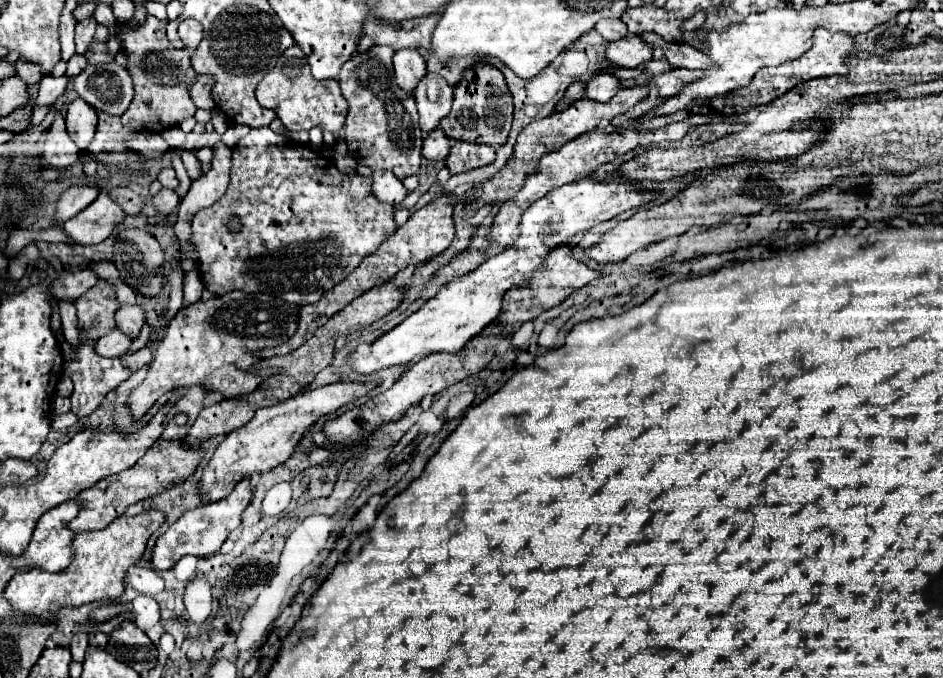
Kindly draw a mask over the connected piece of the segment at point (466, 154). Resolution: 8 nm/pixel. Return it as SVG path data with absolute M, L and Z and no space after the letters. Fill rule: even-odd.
M455 142L447 156L447 168L451 174L461 174L493 162L495 162L495 150L489 144Z

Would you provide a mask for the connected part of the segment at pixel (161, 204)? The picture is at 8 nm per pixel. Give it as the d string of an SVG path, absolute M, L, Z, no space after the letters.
M161 188L161 190L159 190L159 194L153 198L153 204L155 204L155 208L157 208L161 214L169 216L169 214L177 208L179 200L181 200L181 198L177 196L177 192L175 192L175 190Z

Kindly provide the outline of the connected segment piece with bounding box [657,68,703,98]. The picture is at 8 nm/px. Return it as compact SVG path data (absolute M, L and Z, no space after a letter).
M675 68L657 76L657 90L663 98L669 98L679 94L679 88L683 88L683 84L691 84L691 80L699 80L699 76L703 76L703 72L699 70Z

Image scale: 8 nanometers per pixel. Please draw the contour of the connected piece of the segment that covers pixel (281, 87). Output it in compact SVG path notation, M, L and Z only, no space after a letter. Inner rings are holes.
M297 44L287 48L287 52L283 52L283 56L277 60L275 68L259 82L257 100L261 106L275 110L283 126L291 132L311 130L313 126L319 126L321 130L329 132L339 132L347 116L347 100L343 100L339 82L315 80L309 70L307 56Z

